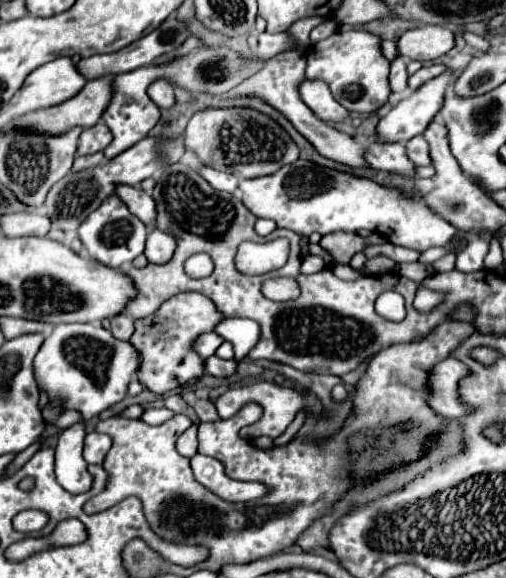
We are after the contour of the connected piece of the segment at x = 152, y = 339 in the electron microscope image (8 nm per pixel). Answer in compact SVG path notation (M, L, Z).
M186 292L172 296L152 316L136 320L136 332L132 334L130 342L142 354L138 380L148 390L156 394L164 394L192 378L200 378L204 374L204 360L196 352L192 352L192 342L198 334L210 332L214 324L218 324L222 318L224 316L216 312L212 300L196 292Z

